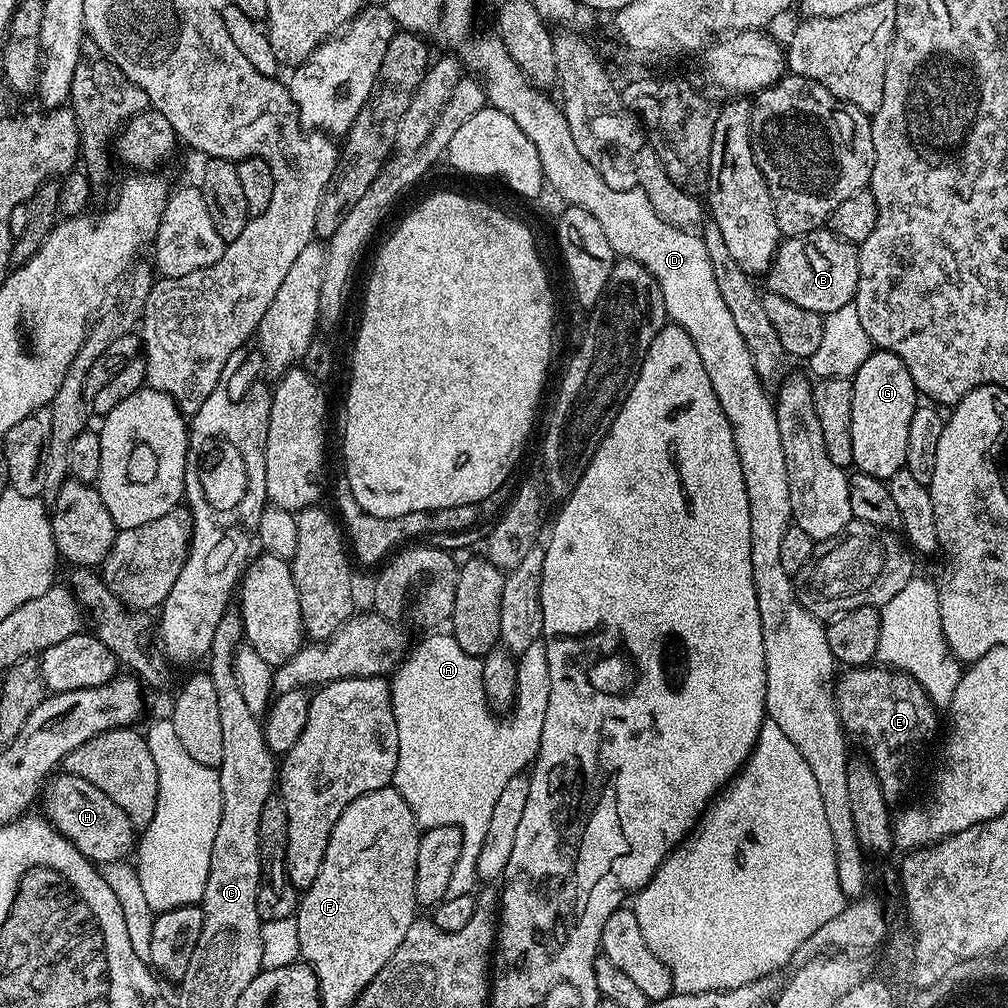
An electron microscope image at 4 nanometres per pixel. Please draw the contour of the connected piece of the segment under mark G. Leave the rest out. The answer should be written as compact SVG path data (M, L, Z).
M873 350L851 377L854 402L850 406L850 438L854 442L855 471L885 482L906 467L906 446L910 442L910 418L918 407L916 384L898 354Z

